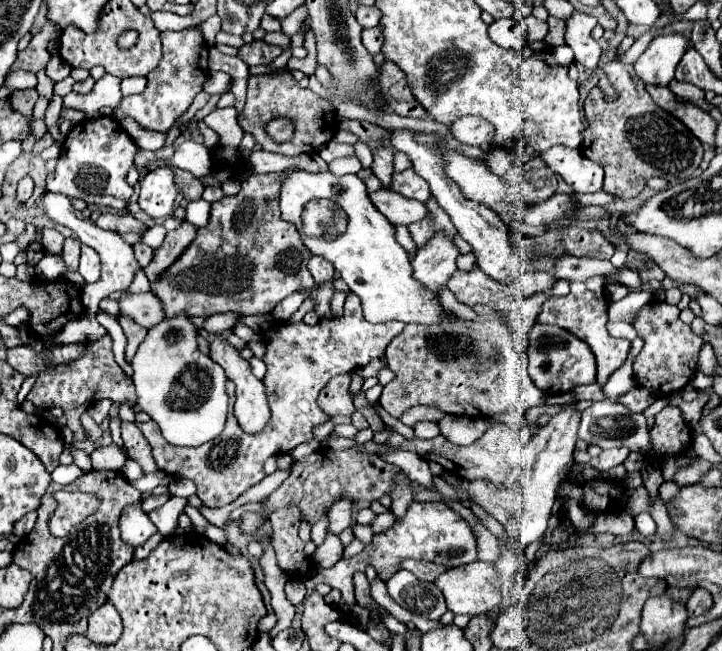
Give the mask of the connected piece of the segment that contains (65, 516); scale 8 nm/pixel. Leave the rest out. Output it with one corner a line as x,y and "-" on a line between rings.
60,490
60,492
66,492
62,496
62,500
58,502
58,508
56,512
50,516
50,532
54,536
66,536
68,530
76,524
80,524
88,514
94,514
98,510
98,502
100,498
94,496
94,494
86,494
86,492
70,492
70,490

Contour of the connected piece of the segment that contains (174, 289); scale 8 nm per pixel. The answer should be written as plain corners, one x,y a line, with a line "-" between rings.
250,174
248,180
242,182
242,190
236,196
224,196
212,204
208,226
200,228
194,242
178,256
178,260
168,266
154,282
150,282
150,292
162,302
166,318
174,318
176,314
206,318
218,312
268,316
286,296
314,286
314,278
306,268
310,250
302,244
298,230
280,218
278,194
280,174

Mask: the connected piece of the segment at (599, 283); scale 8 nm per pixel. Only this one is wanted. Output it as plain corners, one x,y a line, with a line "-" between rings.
588,278
584,282
570,282
570,294
562,296
562,298
548,298
542,304
542,310
536,318
536,324
554,324
560,326
568,332
572,332
574,336
578,336
580,340
584,340
590,350
596,356
596,364
598,364
598,384
602,386
608,380
608,374
612,374
612,370
620,368
628,354
630,354
630,346
632,342
626,338
612,338
608,334
608,314
606,314
606,288
604,288
604,278

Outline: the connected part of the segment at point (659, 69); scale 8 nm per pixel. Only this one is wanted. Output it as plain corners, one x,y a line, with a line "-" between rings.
664,34
654,38
634,64
638,78
646,86
668,86
674,78
676,64
686,52
686,46
688,40
682,34

